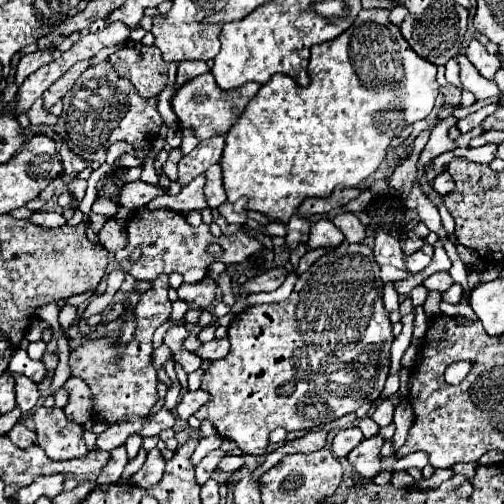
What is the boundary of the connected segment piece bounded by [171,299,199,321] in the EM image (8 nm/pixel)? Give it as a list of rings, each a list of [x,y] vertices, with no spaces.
[[[177,299],[175,303],[173,303],[173,313],[171,313],[171,321],[179,321],[189,309],[199,309],[199,307],[195,307],[195,305],[191,305],[191,303],[187,303],[187,301],[183,301],[183,299]]]

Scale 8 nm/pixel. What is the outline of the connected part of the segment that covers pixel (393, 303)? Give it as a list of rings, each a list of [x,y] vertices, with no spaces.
[[[393,281],[385,283],[383,301],[385,301],[385,309],[399,309],[399,293],[395,291],[395,283]]]

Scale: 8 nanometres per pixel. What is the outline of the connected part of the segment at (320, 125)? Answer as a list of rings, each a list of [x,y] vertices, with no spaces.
[[[363,9],[347,33],[311,47],[311,85],[301,87],[291,77],[276,73],[249,101],[225,137],[221,167],[227,201],[247,197],[247,209],[287,223],[303,199],[327,197],[339,185],[361,185],[387,159],[389,147],[401,131],[431,113],[439,93],[435,73],[437,67],[423,61],[407,45],[399,27],[389,21],[387,9]]]

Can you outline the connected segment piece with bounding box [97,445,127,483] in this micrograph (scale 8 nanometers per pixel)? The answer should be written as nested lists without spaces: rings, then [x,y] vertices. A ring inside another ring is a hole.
[[[121,445],[119,449],[115,449],[113,457],[115,457],[115,459],[111,459],[111,461],[103,467],[101,475],[97,477],[97,483],[117,483],[117,481],[119,481],[119,477],[121,477],[121,473],[123,473],[123,467],[127,465],[125,447]]]

